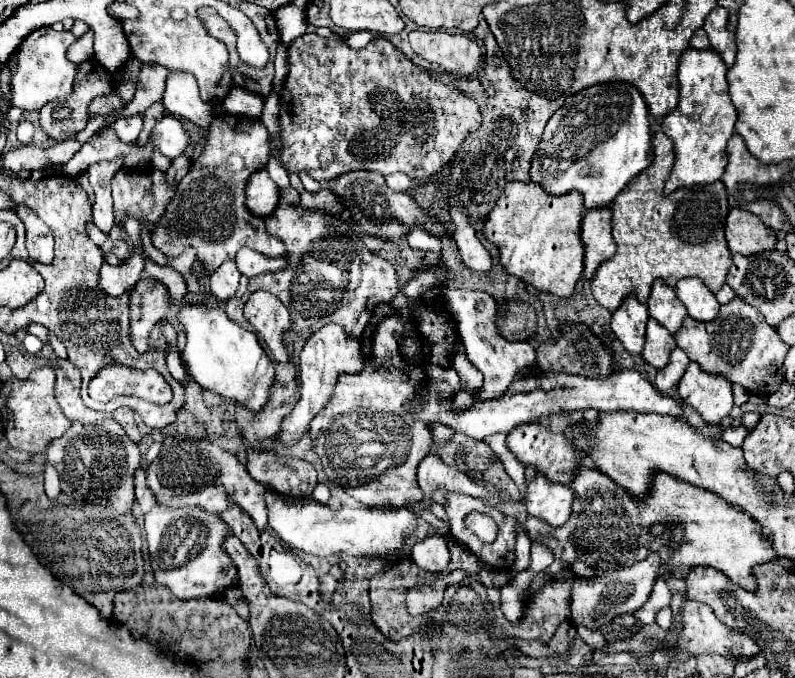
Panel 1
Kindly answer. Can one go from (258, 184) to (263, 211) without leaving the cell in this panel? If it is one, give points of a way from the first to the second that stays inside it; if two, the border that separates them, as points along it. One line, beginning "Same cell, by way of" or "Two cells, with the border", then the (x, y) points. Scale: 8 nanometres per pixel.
Same cell, by way of (264, 198)

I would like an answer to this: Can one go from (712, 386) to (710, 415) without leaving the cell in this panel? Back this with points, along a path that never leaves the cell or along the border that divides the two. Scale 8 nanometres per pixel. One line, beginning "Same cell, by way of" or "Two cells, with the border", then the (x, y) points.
Same cell, by way of (710, 401)

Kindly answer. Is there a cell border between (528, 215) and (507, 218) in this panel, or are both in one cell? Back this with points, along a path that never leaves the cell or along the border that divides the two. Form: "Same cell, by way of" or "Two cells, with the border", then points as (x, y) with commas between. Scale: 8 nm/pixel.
Same cell, by way of (511, 209)

